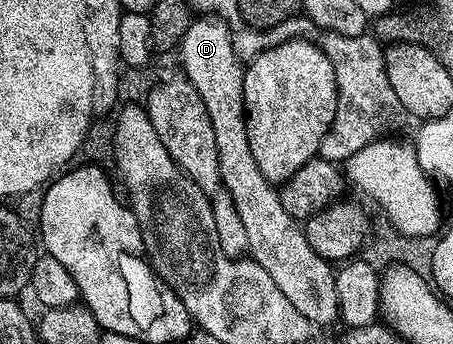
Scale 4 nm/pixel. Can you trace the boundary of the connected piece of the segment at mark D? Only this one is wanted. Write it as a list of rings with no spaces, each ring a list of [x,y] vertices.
[[[198,16],[191,21],[188,32],[184,32],[181,46],[176,54],[182,57],[181,73],[194,86],[208,112],[208,120],[212,122],[212,132],[216,138],[218,153],[218,177],[221,185],[232,196],[236,204],[236,212],[240,212],[240,224],[244,224],[246,250],[272,280],[276,280],[276,288],[292,300],[292,305],[300,316],[308,316],[308,320],[325,328],[330,321],[338,318],[338,297],[334,283],[335,271],[331,263],[312,252],[312,244],[308,244],[306,231],[299,219],[284,212],[278,190],[256,168],[256,160],[252,160],[252,148],[248,144],[248,128],[246,127],[246,109],[244,108],[244,66],[237,52],[232,48],[231,29],[227,23],[217,16]]]

